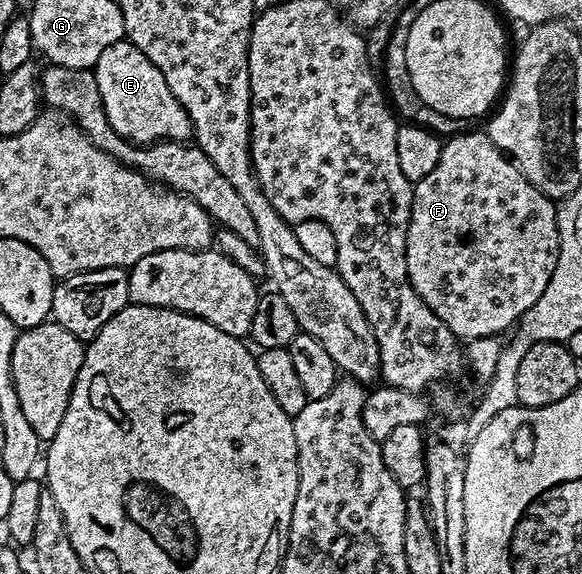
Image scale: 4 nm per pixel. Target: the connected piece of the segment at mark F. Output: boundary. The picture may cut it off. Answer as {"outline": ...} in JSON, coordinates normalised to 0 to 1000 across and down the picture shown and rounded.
{"outline":[[[813,228],[808,235],[787,232],[763,244],[758,265],[754,267],[754,287],[734,301],[710,329],[710,362],[703,380],[703,397],[699,399],[699,476],[713,510],[735,535],[775,573],[775,580],[784,584],[787,592],[804,594],[809,591],[828,591],[838,584],[849,587],[859,585],[859,577],[871,570],[880,571],[900,551],[904,542],[912,538],[933,517],[940,497],[957,467],[960,441],[964,439],[964,415],[960,413],[960,392],[957,390],[959,355],[933,338],[912,315],[905,315],[902,303],[893,298],[888,286],[875,275],[868,265],[859,263],[845,246],[840,244],[838,233]]]}

